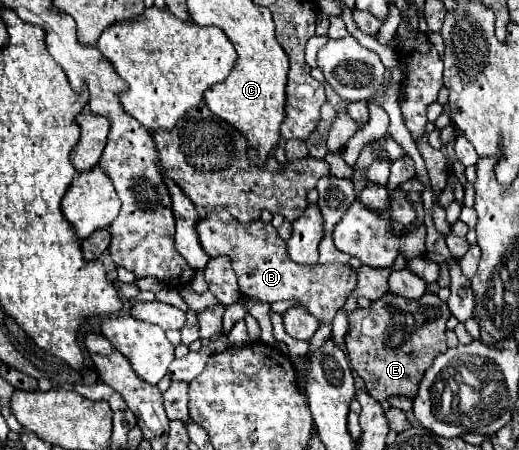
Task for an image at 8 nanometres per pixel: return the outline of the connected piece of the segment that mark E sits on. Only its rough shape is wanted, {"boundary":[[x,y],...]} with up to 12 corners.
{"boundary":[[386,292],[346,350],[374,400],[414,398],[446,346],[448,304]]}

